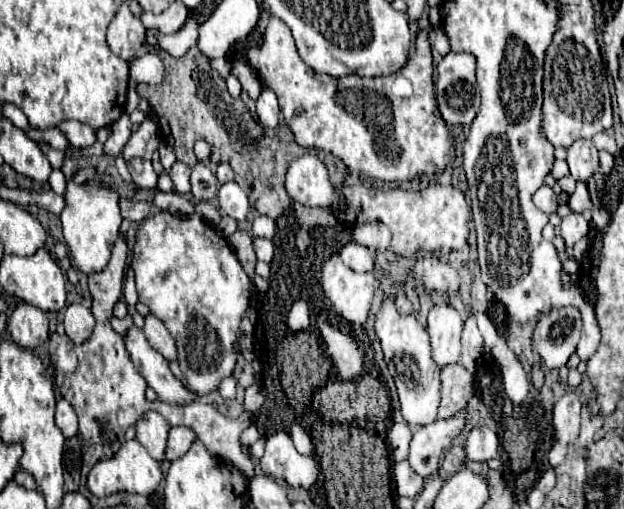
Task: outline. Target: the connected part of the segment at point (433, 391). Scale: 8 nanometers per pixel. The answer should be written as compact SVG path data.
M383 299L375 315L375 333L381 341L389 373L397 385L403 419L409 425L433 423L441 403L441 367L433 361L427 329L415 315L401 315L391 299Z

